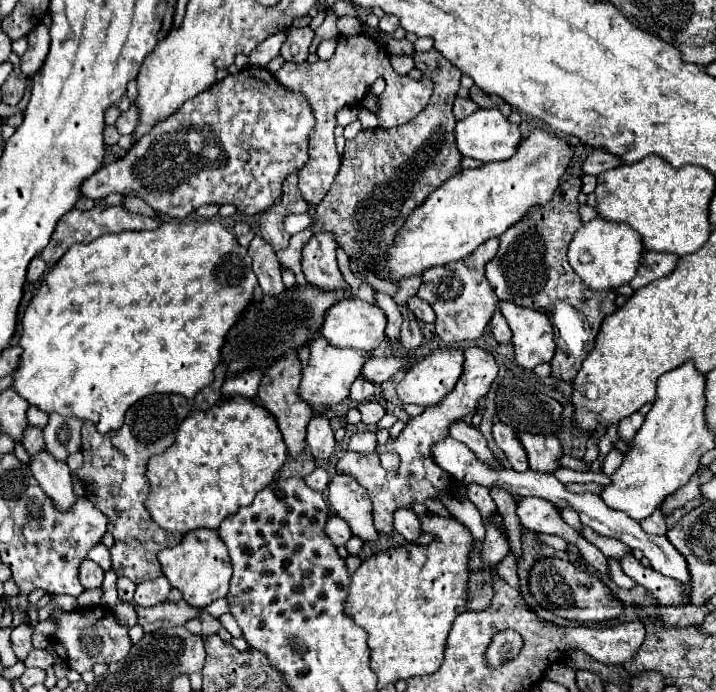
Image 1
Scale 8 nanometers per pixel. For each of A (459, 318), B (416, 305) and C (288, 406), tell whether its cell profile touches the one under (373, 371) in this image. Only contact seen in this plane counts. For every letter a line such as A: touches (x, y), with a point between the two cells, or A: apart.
A: apart
B: apart
C: apart

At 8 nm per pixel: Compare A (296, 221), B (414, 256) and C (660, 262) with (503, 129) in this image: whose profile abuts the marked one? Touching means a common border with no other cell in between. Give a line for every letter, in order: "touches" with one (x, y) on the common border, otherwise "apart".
A: apart
B: touches (508, 157)
C: apart

